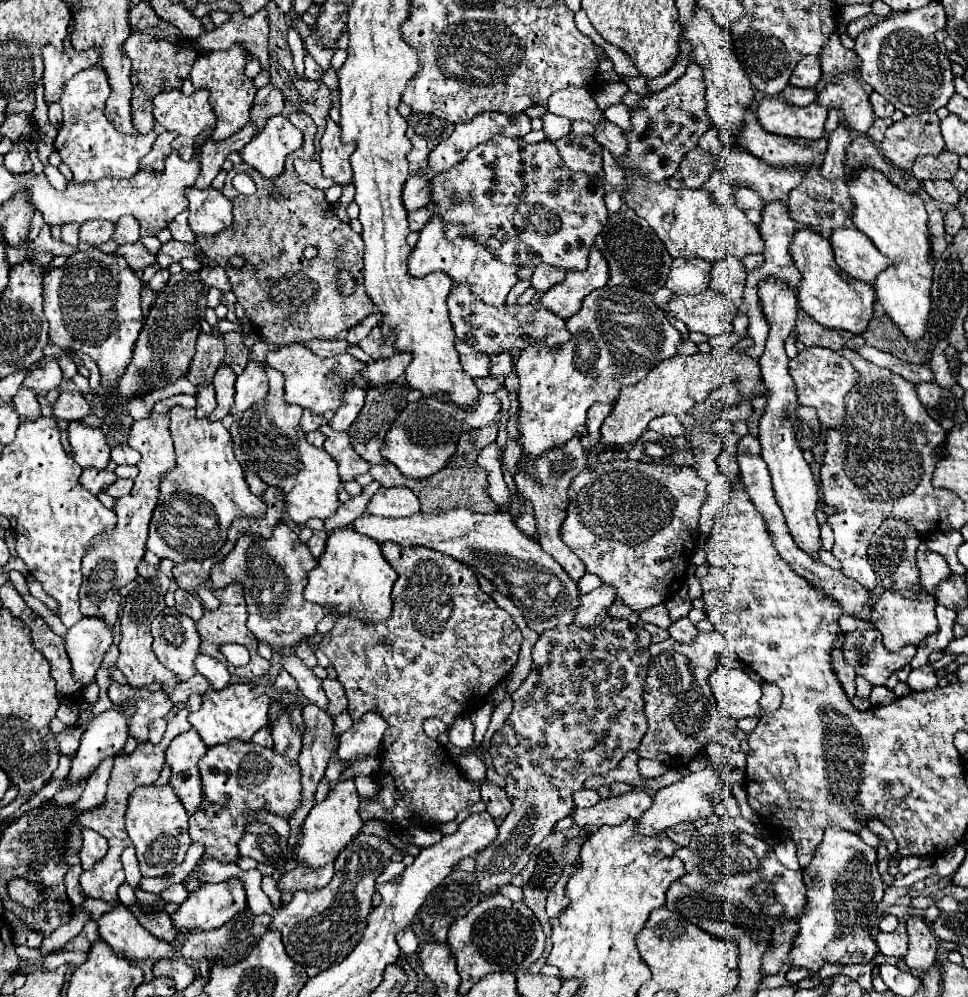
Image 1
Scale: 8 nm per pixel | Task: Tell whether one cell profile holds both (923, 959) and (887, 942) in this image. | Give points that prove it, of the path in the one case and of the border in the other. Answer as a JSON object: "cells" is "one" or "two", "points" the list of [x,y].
{"cells":"two","points":[[904,921],[908,935],[908,953],[904,960]]}

